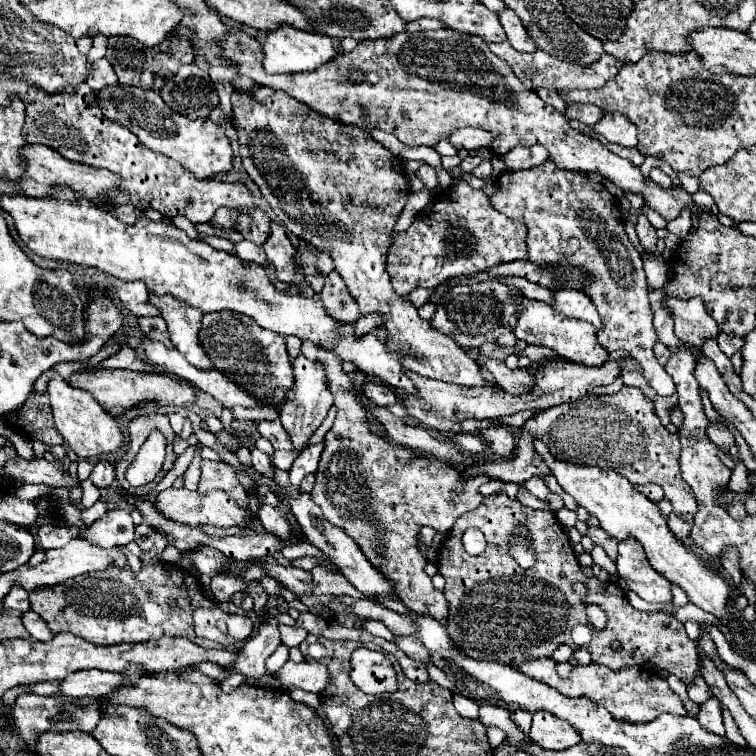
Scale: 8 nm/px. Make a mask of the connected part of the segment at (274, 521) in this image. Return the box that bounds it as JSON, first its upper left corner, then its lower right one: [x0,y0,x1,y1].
[257,505,291,543]

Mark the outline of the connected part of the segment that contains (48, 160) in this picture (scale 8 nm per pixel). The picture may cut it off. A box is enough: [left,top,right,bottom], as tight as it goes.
[17,145,117,203]

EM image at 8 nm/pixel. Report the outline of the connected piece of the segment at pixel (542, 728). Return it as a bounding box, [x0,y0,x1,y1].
[529,711,581,751]

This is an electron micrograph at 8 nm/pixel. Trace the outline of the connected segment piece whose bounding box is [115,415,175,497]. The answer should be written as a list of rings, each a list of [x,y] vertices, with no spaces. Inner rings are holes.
[[[155,415],[155,417],[139,417],[139,419],[131,421],[131,425],[129,425],[129,445],[127,445],[127,453],[123,455],[123,459],[119,459],[119,461],[115,463],[115,475],[117,475],[119,485],[121,485],[127,493],[131,493],[131,495],[137,495],[137,497],[147,495],[147,493],[167,475],[167,471],[169,471],[169,469],[173,467],[173,463],[175,463],[173,439],[175,439],[175,433],[173,433],[167,417]],[[153,431],[161,431],[161,433],[165,435],[165,441],[167,441],[167,459],[165,459],[165,465],[163,465],[159,477],[157,477],[153,483],[147,483],[145,487],[131,487],[131,485],[127,483],[127,479],[123,477],[123,473],[127,471],[127,467],[129,467],[131,461],[135,459],[137,451],[141,449],[141,445],[147,441],[147,437],[149,437]]]

